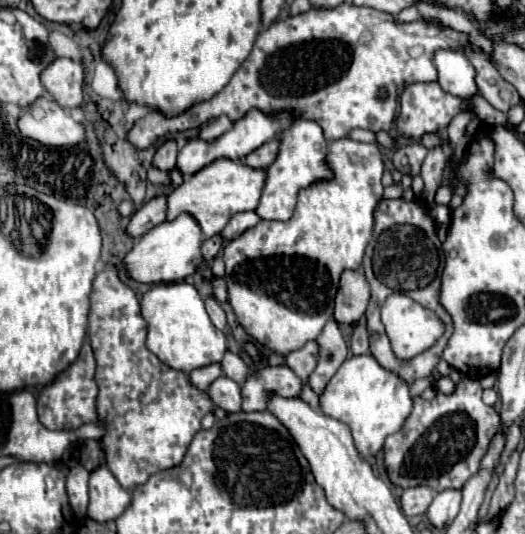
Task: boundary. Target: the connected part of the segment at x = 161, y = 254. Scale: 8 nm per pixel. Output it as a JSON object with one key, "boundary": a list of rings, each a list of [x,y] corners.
{"boundary":[[[180,215],[174,221],[164,221],[148,231],[140,241],[134,243],[132,251],[124,257],[126,275],[138,283],[154,285],[154,283],[174,283],[192,275],[202,261],[200,245],[204,237],[198,223],[190,215]]]}

